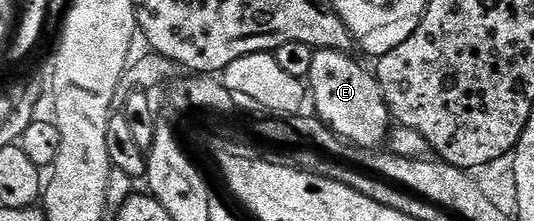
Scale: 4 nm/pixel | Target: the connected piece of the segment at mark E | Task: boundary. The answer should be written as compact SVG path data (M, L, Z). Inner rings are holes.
M326 48L315 51L311 74L307 81L318 120L335 130L344 140L360 148L381 148L388 141L391 131L389 107L377 84L376 75L352 60L349 52L336 52Z

